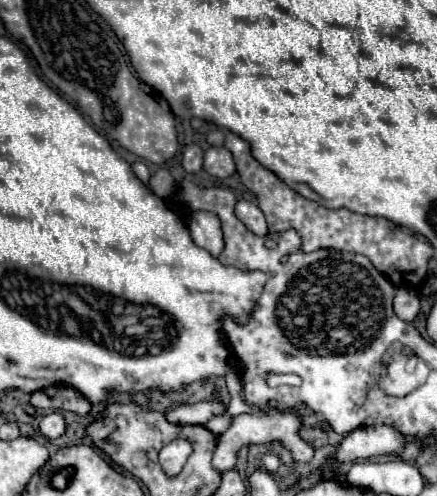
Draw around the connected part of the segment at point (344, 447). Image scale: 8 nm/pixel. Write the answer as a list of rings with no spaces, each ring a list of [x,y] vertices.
[[[358,427],[344,437],[336,449],[338,463],[354,463],[370,457],[400,455],[406,447],[406,437],[396,427]]]

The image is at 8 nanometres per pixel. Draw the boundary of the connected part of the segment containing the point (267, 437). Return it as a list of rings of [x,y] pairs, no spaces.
[[[270,407],[270,409],[256,409],[252,413],[242,413],[238,417],[232,419],[232,425],[218,437],[218,447],[214,451],[212,463],[214,469],[218,473],[226,473],[230,469],[236,467],[236,459],[238,459],[238,451],[242,447],[250,447],[250,445],[270,445],[270,443],[278,443],[282,447],[286,447],[294,461],[306,465],[312,461],[314,457],[314,449],[300,437],[300,429],[302,429],[302,415],[298,411],[298,407]]]

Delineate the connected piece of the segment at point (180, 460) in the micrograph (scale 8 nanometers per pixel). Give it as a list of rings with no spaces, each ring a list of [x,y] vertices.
[[[174,440],[165,445],[159,452],[158,459],[166,475],[178,475],[191,452],[192,446],[184,440]]]

